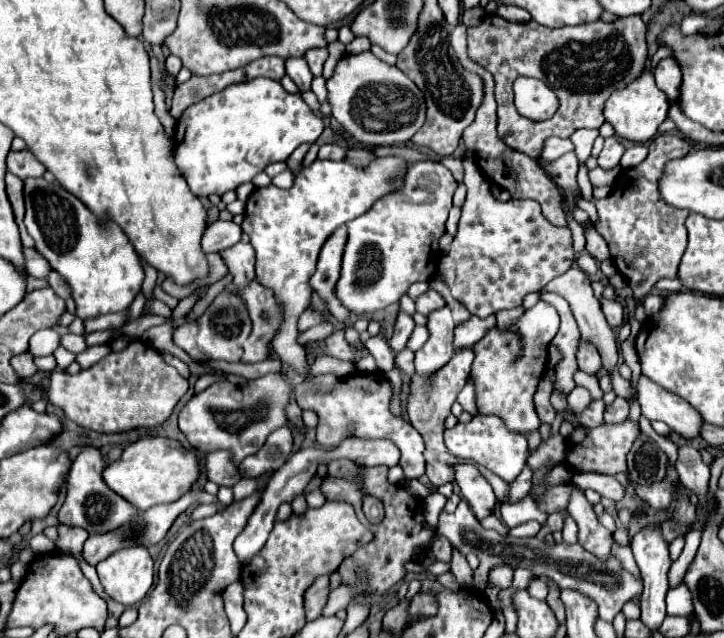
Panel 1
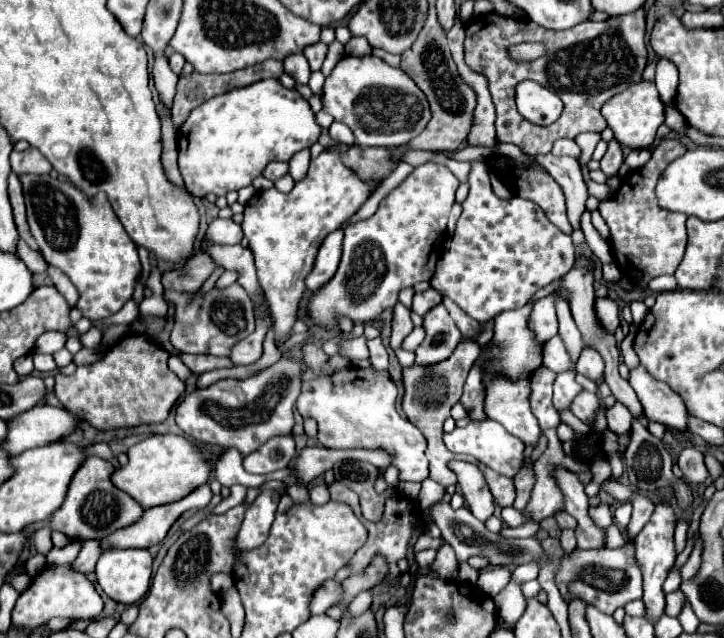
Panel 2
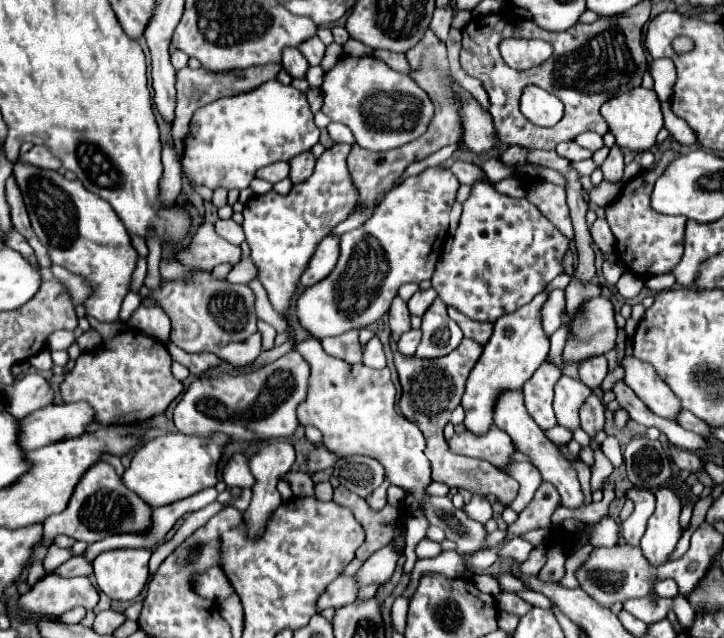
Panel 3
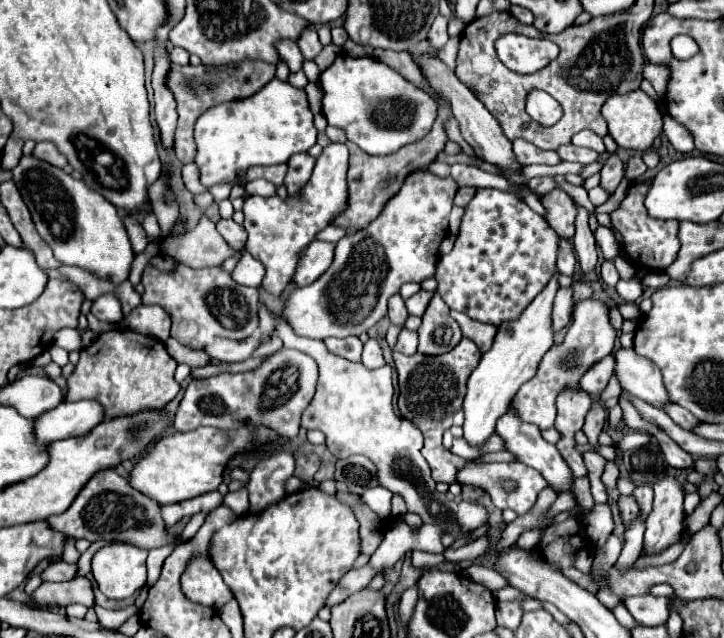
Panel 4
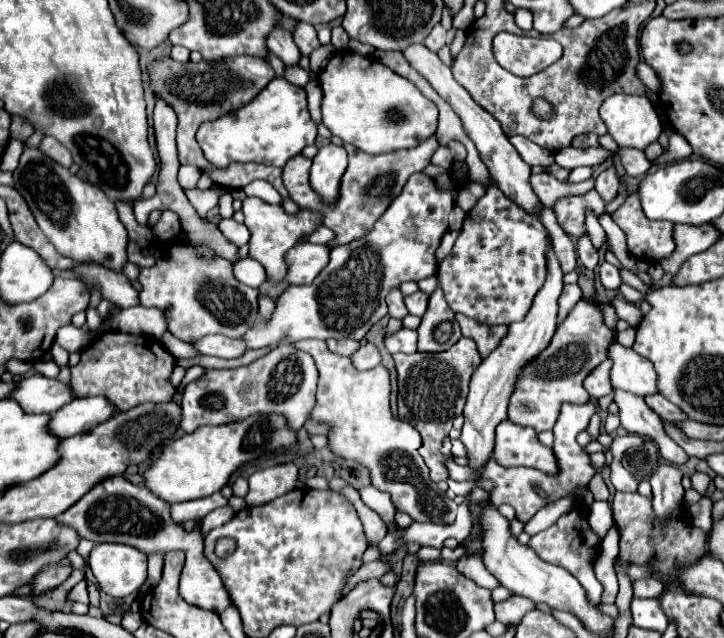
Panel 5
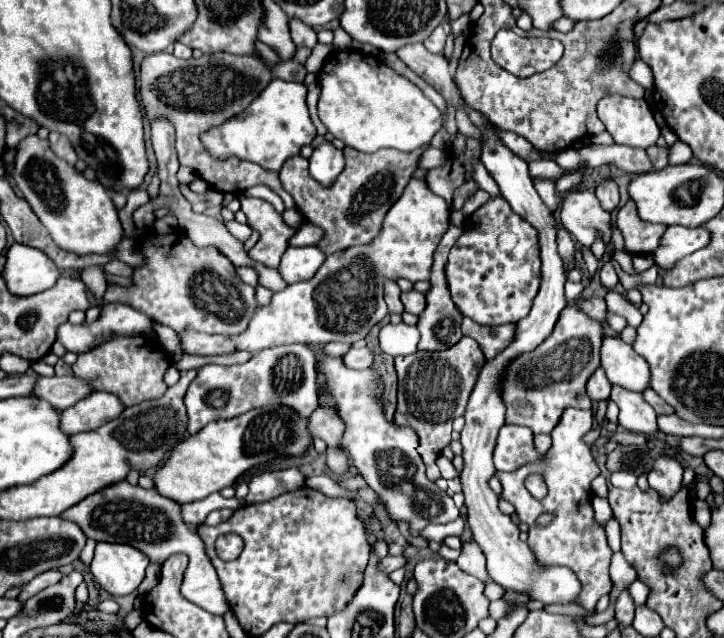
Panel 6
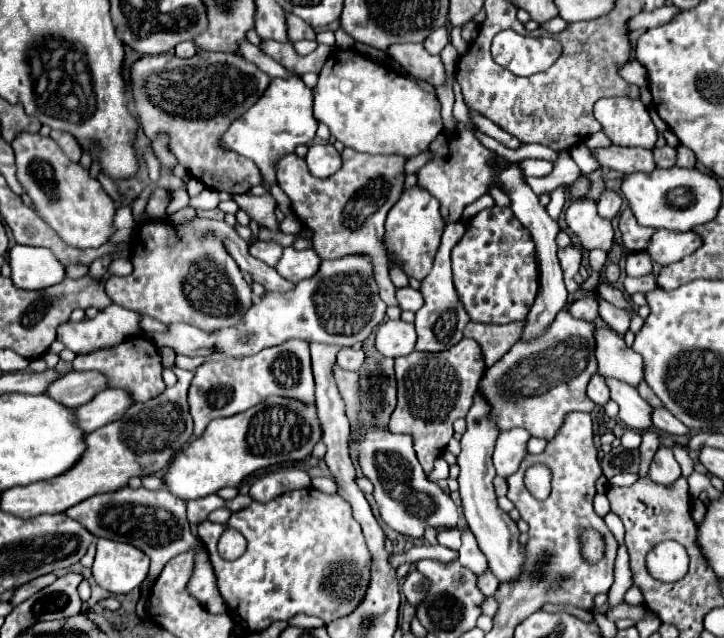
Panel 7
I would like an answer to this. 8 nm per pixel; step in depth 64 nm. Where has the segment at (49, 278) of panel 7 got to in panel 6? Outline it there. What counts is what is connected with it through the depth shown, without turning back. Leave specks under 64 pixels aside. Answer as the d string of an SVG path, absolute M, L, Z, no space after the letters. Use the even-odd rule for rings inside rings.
M12 244L6 254L2 276L12 294L26 296L52 288L60 278L60 270L46 252L24 244Z

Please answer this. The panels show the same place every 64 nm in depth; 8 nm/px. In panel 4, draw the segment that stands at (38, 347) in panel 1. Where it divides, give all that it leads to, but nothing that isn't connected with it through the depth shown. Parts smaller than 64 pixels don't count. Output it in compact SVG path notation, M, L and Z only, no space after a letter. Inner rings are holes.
M62 328L54 336L54 344L60 346L60 348L64 348L64 350L68 350L68 352L80 350L82 348L82 336L74 328Z

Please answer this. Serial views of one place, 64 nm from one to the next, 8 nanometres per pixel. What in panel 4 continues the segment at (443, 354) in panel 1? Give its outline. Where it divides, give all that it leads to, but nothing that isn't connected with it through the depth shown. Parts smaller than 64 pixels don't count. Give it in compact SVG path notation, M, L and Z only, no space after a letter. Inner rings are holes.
M434 294L424 316L422 316L422 326L418 328L418 352L420 354L444 354L452 350L460 338L460 326L458 322L450 316L450 308L444 304L440 294Z

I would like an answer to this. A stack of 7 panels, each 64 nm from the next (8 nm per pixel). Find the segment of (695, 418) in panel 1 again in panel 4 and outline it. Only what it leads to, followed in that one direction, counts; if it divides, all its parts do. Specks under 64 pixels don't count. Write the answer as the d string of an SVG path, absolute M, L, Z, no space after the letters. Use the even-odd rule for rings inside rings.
M618 348L614 352L614 360L614 374L622 390L646 400L656 408L662 408L664 402L668 402L668 392L664 390L662 374L654 362L638 356L632 348Z

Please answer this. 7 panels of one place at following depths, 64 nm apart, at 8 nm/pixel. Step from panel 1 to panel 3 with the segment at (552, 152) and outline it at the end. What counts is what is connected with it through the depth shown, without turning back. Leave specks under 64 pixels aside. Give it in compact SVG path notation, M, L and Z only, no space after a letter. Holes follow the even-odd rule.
M562 142L560 146L556 146L556 152L558 152L562 158L568 158L568 160L572 160L572 162L592 158L592 154L594 154L592 150L580 148L576 142Z

